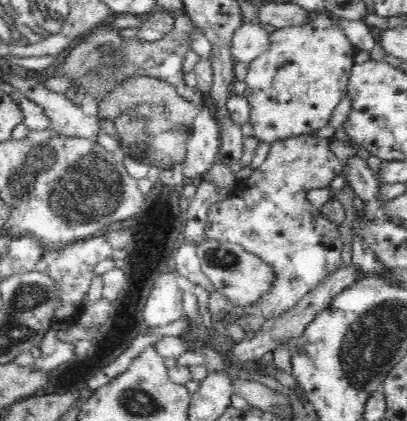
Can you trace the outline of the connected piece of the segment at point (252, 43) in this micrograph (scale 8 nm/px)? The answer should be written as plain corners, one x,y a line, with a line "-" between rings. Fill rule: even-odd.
243,21
231,39
230,53
233,63
248,63
269,48
269,33
258,23

